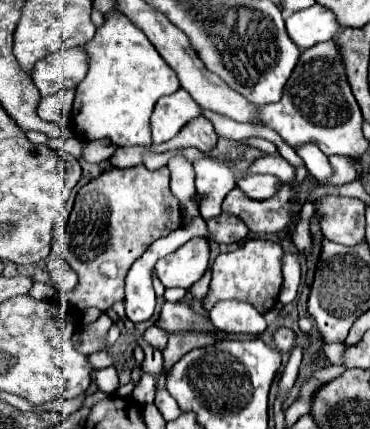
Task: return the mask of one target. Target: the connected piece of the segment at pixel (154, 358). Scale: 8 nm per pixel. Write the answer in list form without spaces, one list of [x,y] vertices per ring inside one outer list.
[[[143,336],[138,337],[137,343],[145,352],[145,362],[141,366],[141,372],[143,374],[161,374],[163,372],[163,356],[161,356],[161,352],[157,348],[151,348],[145,342]]]

